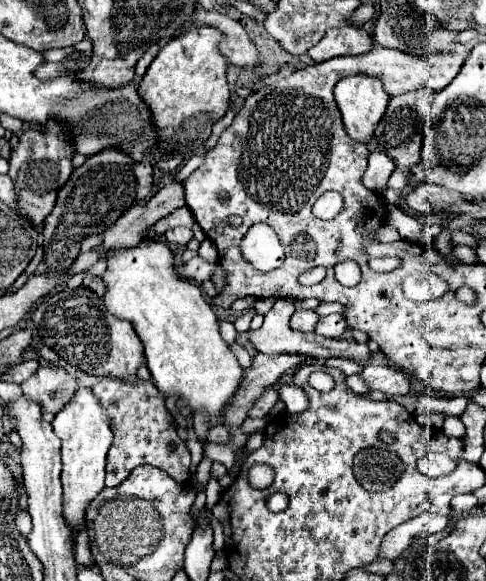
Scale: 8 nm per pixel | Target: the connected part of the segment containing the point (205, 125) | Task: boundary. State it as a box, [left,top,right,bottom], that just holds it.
[138,26,230,170]

